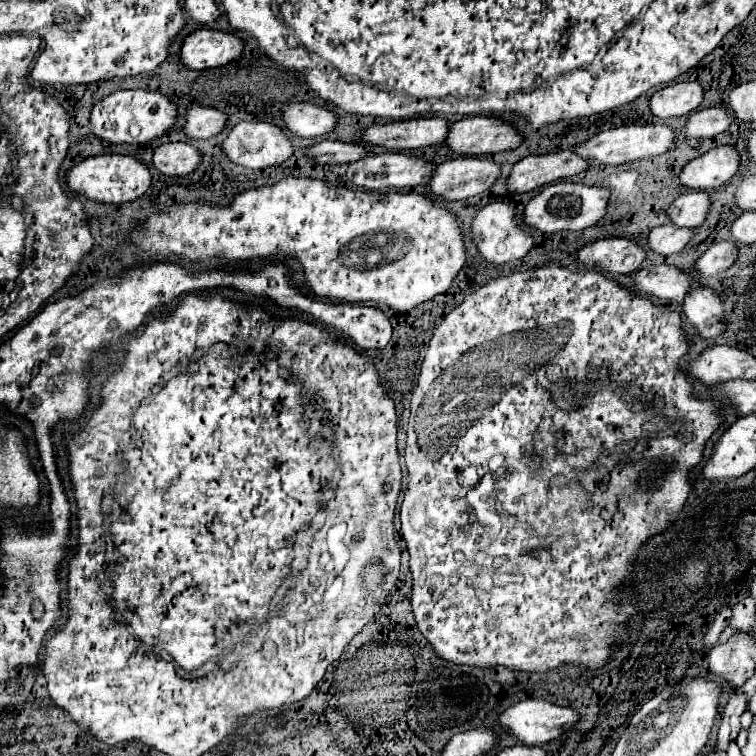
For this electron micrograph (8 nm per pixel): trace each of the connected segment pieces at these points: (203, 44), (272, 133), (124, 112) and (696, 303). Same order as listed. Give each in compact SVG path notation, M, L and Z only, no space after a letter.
M197 29L183 39L181 63L189 69L221 67L237 61L241 51L243 41L239 37L215 29Z
M241 121L225 135L221 151L237 165L265 169L281 165L291 157L293 147L287 135L271 123Z
M127 89L127 91L115 91L97 103L91 105L89 113L89 125L91 133L109 143L139 143L145 145L153 141L155 137L161 137L165 131L169 131L175 123L175 105L161 93L155 91L143 91L143 89Z
M691 289L681 303L681 315L691 323L701 337L717 337L725 331L725 315L721 301L713 289Z

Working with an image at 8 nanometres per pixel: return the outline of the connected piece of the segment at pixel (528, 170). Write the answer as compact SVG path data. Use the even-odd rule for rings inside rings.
M571 149L549 155L531 155L513 165L505 187L509 193L527 193L557 179L573 177L585 169L587 161L577 157Z

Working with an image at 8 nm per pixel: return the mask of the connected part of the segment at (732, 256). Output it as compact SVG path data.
M723 241L723 243L715 243L711 245L695 263L695 271L699 273L699 277L713 277L721 271L725 271L729 265L733 265L737 259L737 245Z

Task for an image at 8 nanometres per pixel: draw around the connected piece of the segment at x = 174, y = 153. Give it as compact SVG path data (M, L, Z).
M165 143L153 149L153 167L163 175L187 175L199 165L199 151L189 143Z

